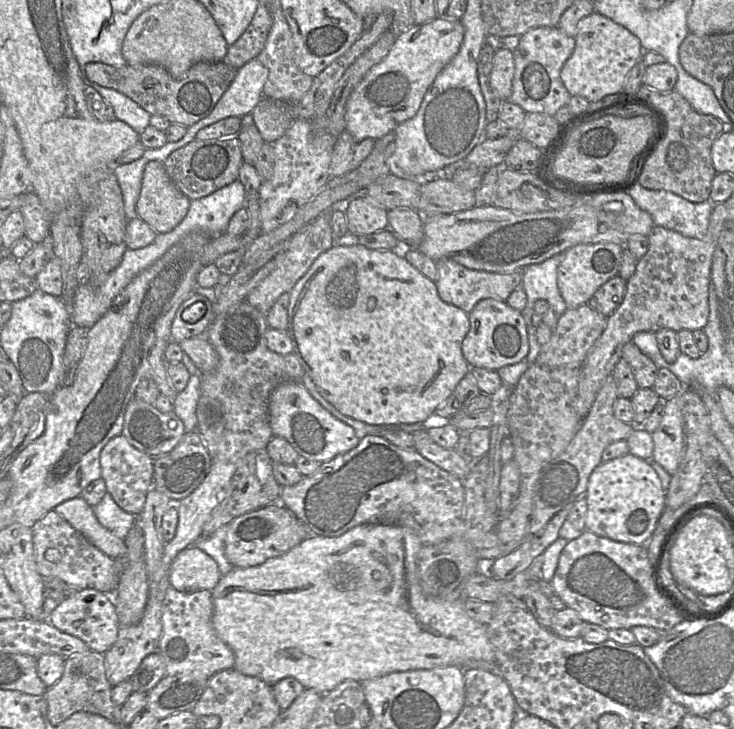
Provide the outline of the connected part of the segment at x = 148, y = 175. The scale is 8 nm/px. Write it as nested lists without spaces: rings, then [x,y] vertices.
[[[153,160],[146,164],[136,204],[139,218],[157,233],[167,233],[185,218],[190,201],[174,185],[162,162]]]

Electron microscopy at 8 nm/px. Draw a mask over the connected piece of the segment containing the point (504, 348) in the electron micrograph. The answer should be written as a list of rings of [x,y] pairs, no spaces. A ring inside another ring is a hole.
[[[486,298],[475,304],[468,317],[470,328],[462,341],[462,353],[470,367],[497,371],[527,357],[529,342],[522,312],[510,307],[505,301]]]

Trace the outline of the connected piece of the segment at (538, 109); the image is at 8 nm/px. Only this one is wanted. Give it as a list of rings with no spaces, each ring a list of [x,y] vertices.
[[[538,27],[528,30],[520,36],[519,44],[512,52],[515,64],[515,72],[512,81],[512,93],[509,101],[519,105],[526,113],[543,113],[554,116],[563,106],[567,106],[571,95],[560,79],[560,72],[573,53],[575,37],[570,37],[558,27]]]

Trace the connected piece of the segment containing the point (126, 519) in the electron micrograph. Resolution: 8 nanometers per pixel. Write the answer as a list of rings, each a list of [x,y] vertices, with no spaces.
[[[107,490],[102,500],[93,506],[93,511],[102,526],[123,540],[137,523],[137,517],[118,506]]]

